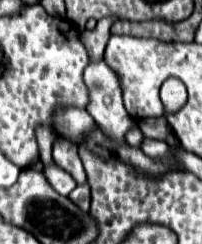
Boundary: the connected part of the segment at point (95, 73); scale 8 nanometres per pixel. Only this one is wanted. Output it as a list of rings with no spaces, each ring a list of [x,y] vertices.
[[[105,59],[87,65],[83,73],[91,97],[87,111],[107,137],[125,143],[125,135],[135,127],[136,121],[123,107],[121,79],[115,79],[115,75],[117,73],[107,67]]]

